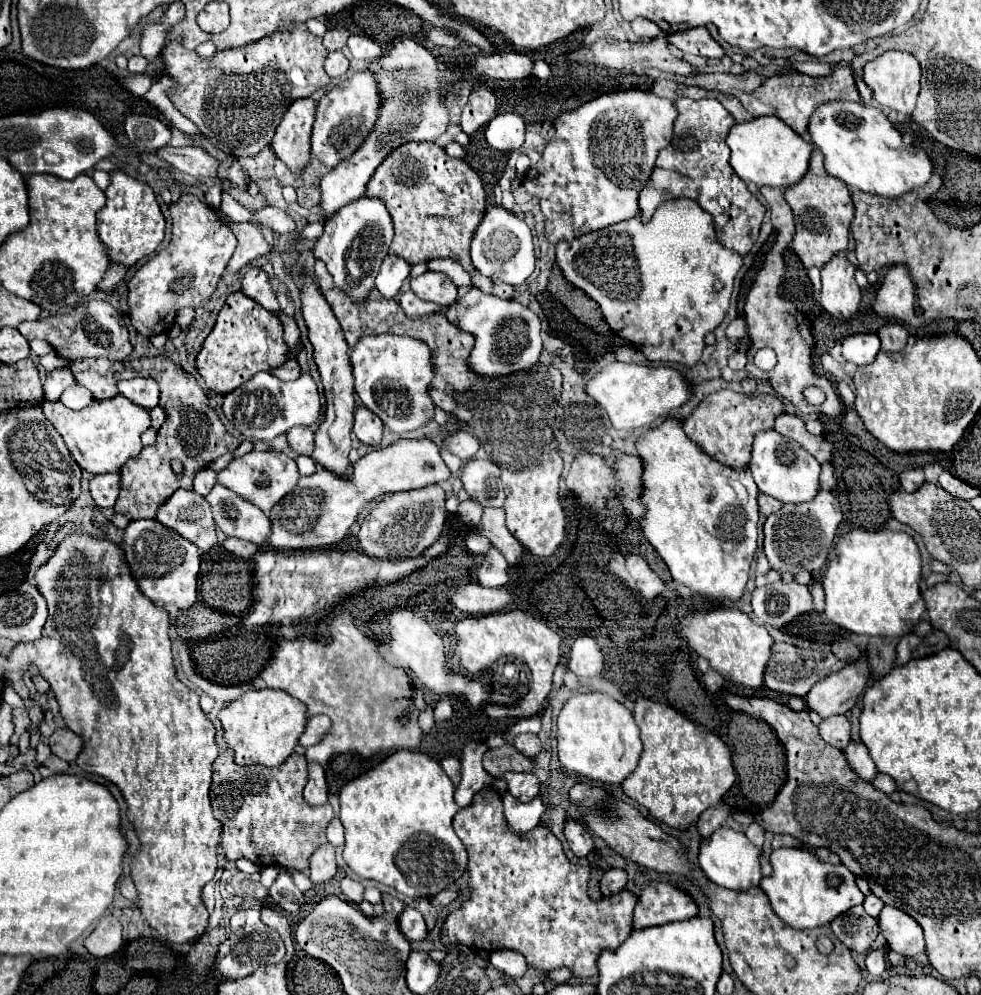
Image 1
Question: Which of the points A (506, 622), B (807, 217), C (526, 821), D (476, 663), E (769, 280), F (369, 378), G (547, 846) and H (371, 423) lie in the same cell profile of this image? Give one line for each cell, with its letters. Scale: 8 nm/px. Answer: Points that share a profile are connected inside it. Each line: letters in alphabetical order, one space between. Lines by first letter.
A D
B
C
E
F
G
H

